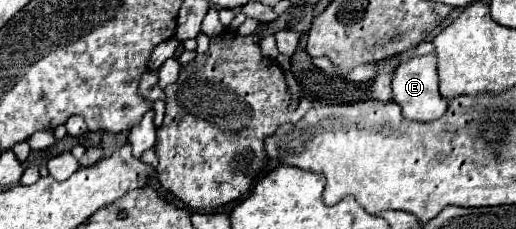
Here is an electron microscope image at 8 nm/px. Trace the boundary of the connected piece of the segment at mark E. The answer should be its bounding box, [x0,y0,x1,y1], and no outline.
[392,55,448,121]

